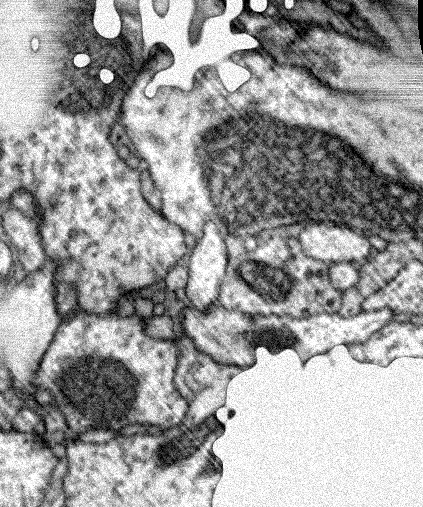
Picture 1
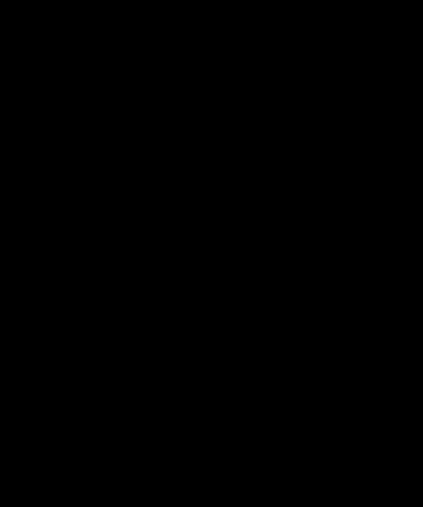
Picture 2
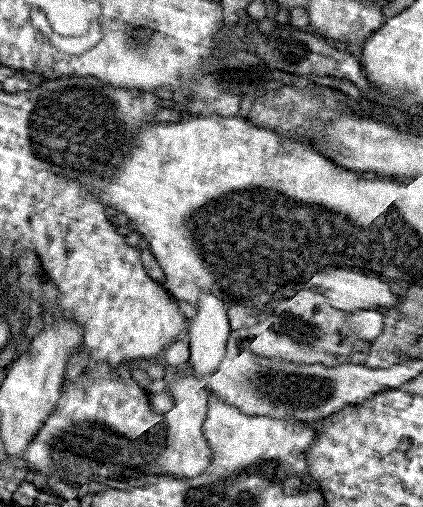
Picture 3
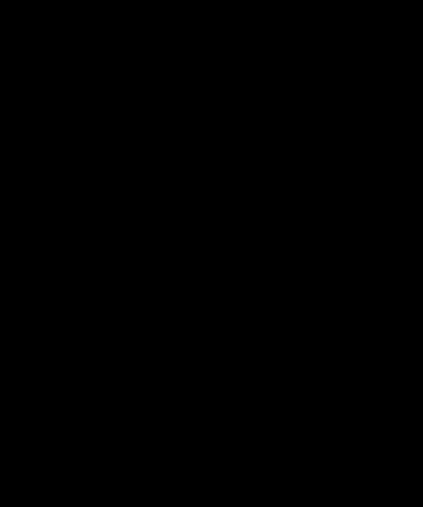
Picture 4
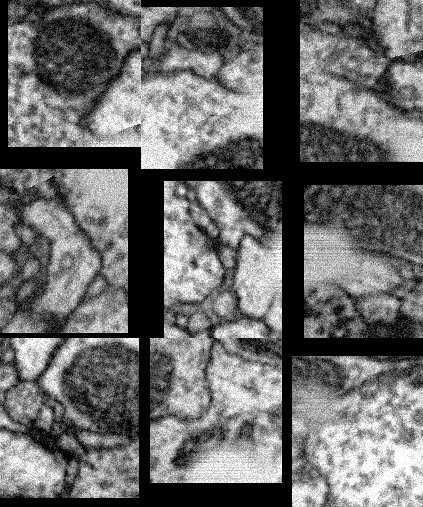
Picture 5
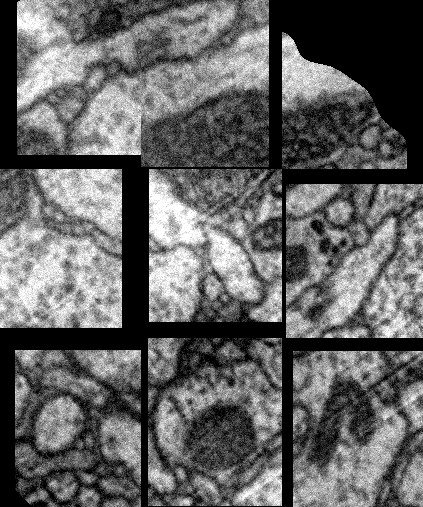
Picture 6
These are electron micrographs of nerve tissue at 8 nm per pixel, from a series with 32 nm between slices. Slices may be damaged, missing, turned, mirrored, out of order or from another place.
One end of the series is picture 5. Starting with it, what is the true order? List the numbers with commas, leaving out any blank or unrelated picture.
5, 3, 1, 6

